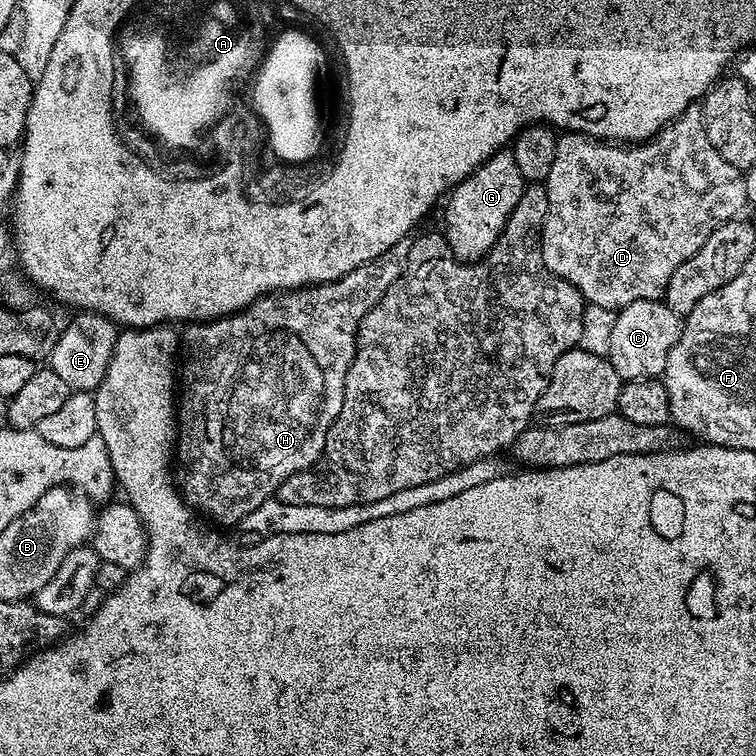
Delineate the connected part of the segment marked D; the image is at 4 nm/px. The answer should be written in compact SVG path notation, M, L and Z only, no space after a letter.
M699 103L691 104L688 109L676 120L671 120L665 128L661 128L657 136L651 136L643 142L632 142L625 146L620 142L605 142L596 140L592 136L583 136L577 132L564 132L557 135L558 150L554 153L554 163L546 181L548 190L548 213L544 228L540 231L540 245L542 246L542 258L544 265L548 267L553 276L562 278L573 284L585 301L598 306L606 306L613 310L619 310L630 306L630 302L639 300L660 300L664 295L670 277L686 258L694 258L698 250L722 226L727 220L735 220L741 215L744 203L748 200L748 184L744 181L745 173L741 169L730 166L714 146L710 146L710 138L706 134L706 122L704 121L704 109Z

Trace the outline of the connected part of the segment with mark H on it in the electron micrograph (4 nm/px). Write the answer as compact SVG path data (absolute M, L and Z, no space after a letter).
M408 238L394 242L390 250L365 260L362 266L350 270L350 274L330 284L310 284L306 288L294 288L291 292L273 292L271 296L260 297L241 312L219 316L217 320L192 322L185 327L188 329L182 332L178 340L178 435L174 445L174 460L178 465L178 487L189 509L205 517L213 516L220 524L239 525L248 514L258 510L258 506L273 499L279 493L282 482L319 464L326 446L326 434L342 410L344 383L346 374L354 362L356 335L362 318L366 318L366 314L376 305L378 298L382 298L382 294L386 294L386 290L394 286L402 270L406 270L406 257L410 255L411 245L412 240Z

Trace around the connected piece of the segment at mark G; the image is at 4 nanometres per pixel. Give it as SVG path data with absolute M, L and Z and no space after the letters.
M501 150L452 189L447 197L448 209L444 212L442 234L459 260L481 260L492 249L504 233L506 222L510 214L514 214L514 206L518 206L525 187L526 182L522 174L518 174L518 166L514 166L511 151Z

